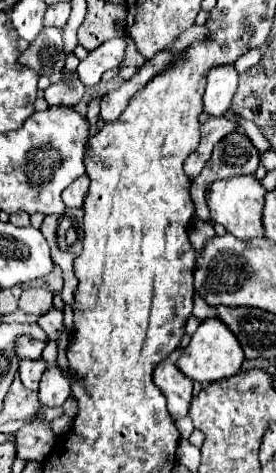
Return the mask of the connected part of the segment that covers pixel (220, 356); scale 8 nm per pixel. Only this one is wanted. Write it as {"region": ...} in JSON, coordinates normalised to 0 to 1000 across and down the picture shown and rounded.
{"region":[[[736,674],[728,687],[714,691],[714,700],[692,708],[685,729],[663,738],[663,746],[634,772],[656,789],[670,789],[699,805],[772,810],[772,805],[866,789],[880,759],[888,759],[880,738],[866,729],[866,721],[851,717],[851,708],[830,700],[830,691],[793,674]]]}

